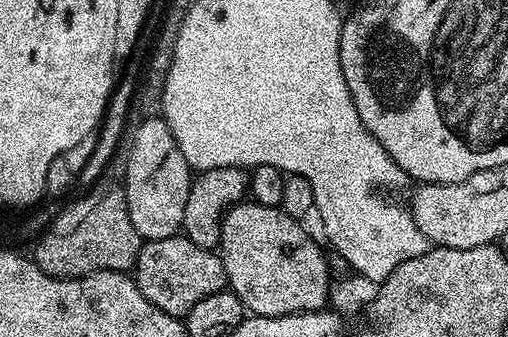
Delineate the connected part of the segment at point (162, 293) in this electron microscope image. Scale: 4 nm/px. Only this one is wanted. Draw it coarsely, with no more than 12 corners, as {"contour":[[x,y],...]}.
{"contour":[[184,236],[146,241],[135,281],[184,319],[227,286],[220,253]]}

